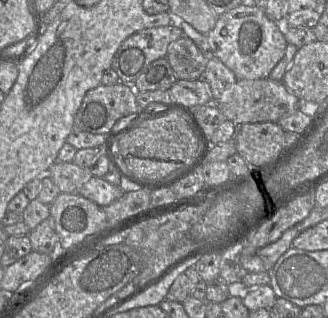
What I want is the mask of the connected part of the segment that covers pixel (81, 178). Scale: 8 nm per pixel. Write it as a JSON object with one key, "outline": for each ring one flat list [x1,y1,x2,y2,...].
{"outline":[[56,161,45,174,51,178,53,183,57,186,60,193,74,194,79,193,80,188,92,177,89,168,82,168,73,162,59,162]]}

